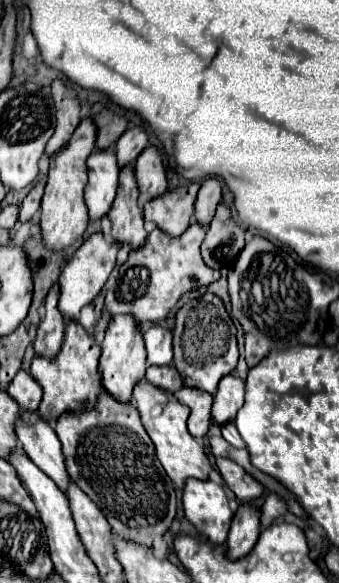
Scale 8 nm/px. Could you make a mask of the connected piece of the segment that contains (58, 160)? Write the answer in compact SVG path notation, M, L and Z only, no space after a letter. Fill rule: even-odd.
M82 117L70 143L66 143L50 159L50 175L48 175L48 183L46 183L46 191L44 191L42 207L40 207L42 209L40 211L40 233L42 233L44 247L50 251L62 253L66 247L74 245L74 241L82 237L86 231L88 209L86 209L82 193L88 181L86 159L94 151L94 143L96 143L96 127L88 117Z

